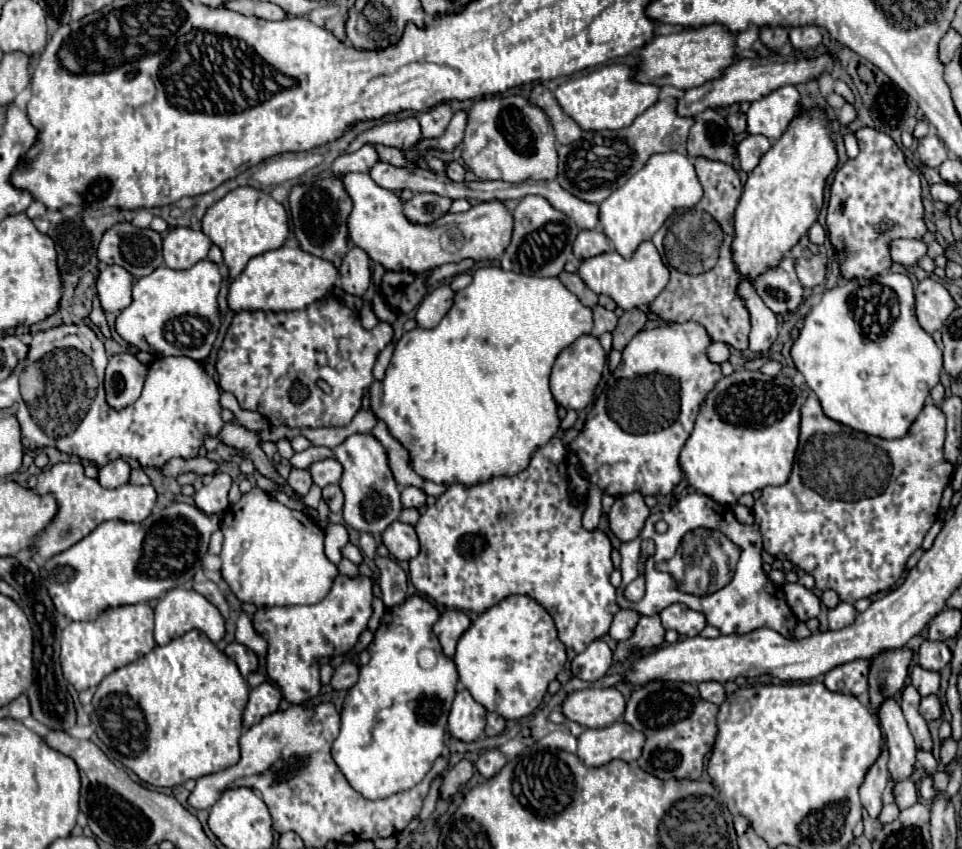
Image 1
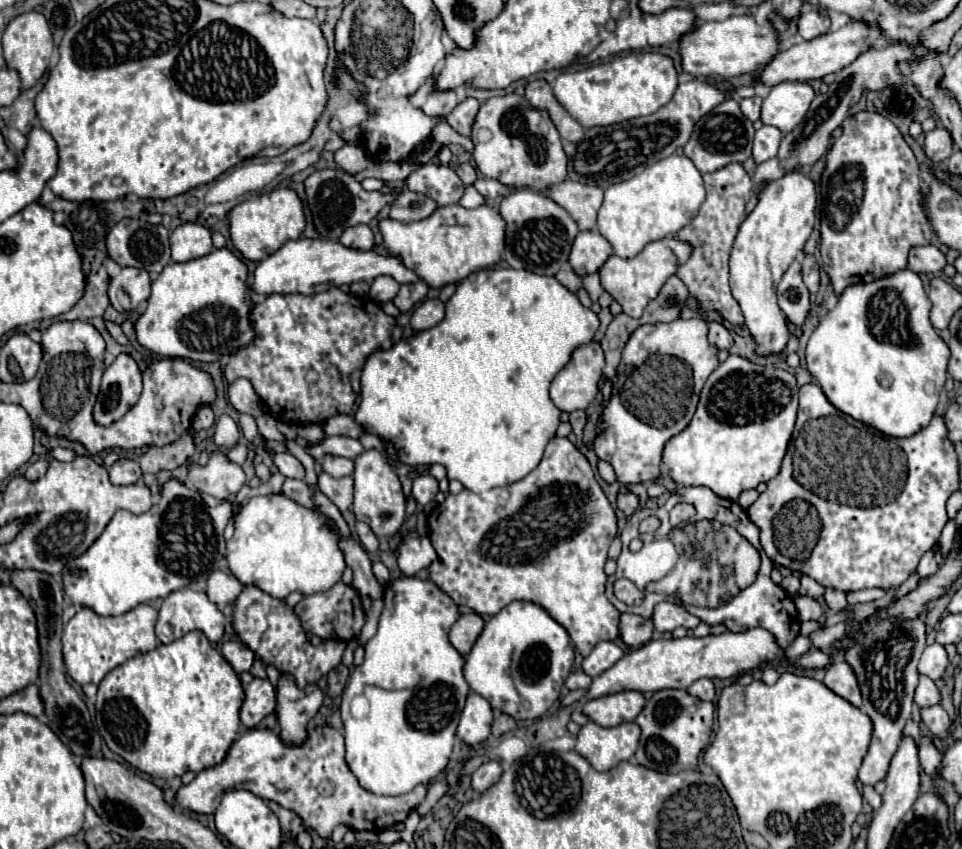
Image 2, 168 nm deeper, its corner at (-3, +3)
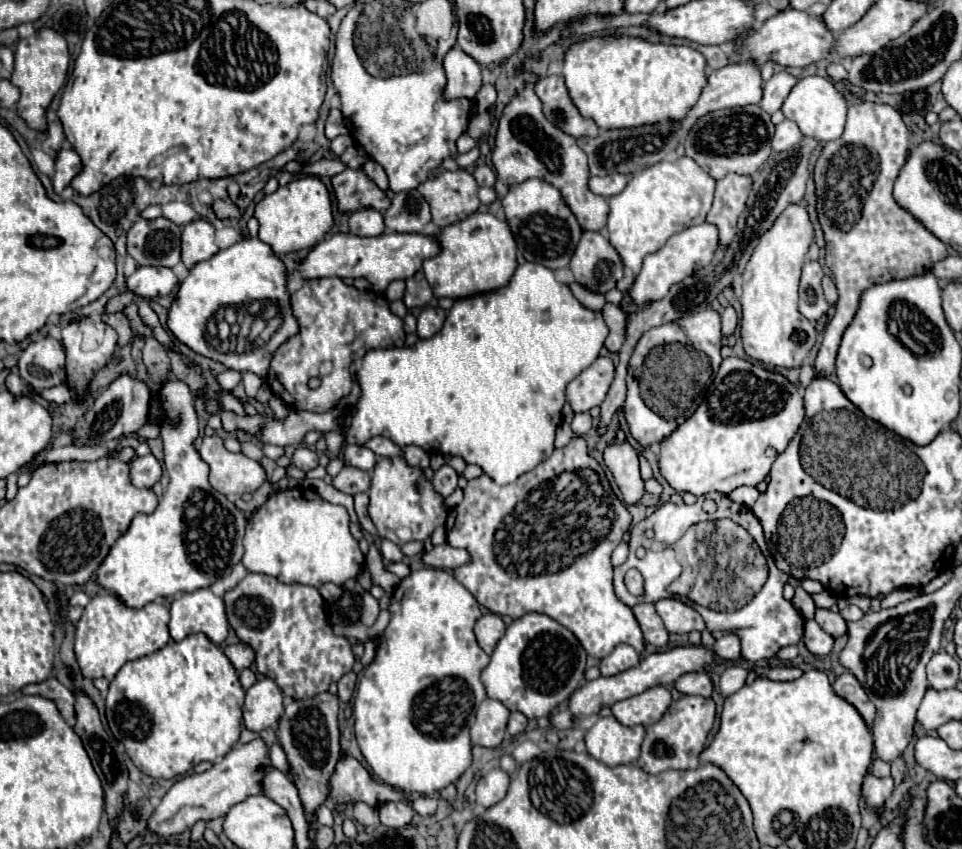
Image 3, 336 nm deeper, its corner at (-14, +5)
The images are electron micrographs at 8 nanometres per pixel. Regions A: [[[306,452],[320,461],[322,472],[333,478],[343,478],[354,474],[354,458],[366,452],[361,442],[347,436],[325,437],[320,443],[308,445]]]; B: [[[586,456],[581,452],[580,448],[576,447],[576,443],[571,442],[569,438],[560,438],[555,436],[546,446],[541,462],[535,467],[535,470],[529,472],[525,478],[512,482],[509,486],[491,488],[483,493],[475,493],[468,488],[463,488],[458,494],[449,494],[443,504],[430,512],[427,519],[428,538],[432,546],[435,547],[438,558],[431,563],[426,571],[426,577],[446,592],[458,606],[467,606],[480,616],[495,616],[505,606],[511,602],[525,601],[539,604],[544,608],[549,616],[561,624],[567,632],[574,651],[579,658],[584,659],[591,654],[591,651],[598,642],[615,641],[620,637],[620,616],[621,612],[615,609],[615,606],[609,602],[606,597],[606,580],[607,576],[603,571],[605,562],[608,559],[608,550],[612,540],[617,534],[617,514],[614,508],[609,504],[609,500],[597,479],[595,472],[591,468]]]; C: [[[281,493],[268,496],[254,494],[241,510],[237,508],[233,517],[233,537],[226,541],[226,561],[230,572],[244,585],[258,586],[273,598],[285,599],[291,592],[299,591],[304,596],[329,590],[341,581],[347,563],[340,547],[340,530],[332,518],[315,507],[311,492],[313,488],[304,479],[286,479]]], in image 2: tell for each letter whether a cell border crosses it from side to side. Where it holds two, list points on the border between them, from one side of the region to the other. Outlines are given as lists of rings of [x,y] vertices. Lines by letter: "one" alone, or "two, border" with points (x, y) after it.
A: two, border (319, 460), (327, 453), (349, 457), (353, 460)
B: one
C: two, border (281, 493), (302, 505), (316, 507)

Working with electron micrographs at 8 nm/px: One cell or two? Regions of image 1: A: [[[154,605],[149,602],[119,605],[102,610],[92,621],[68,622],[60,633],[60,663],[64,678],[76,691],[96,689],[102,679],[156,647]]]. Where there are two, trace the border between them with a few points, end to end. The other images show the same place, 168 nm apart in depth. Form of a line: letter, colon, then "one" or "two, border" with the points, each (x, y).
A: one

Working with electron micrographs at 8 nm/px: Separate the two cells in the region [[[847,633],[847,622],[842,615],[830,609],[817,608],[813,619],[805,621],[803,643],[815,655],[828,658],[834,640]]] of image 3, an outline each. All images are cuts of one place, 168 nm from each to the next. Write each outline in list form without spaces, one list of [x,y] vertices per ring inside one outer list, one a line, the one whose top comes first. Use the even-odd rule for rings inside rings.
[[[817,608],[813,619],[820,624],[820,627],[824,631],[834,636],[834,639],[847,633],[847,622],[844,621],[844,618],[838,612],[833,612],[830,609]]]
[[[815,619],[805,621],[803,643],[817,659],[820,659],[820,656],[828,658],[833,649],[834,640],[834,636],[824,631]]]

